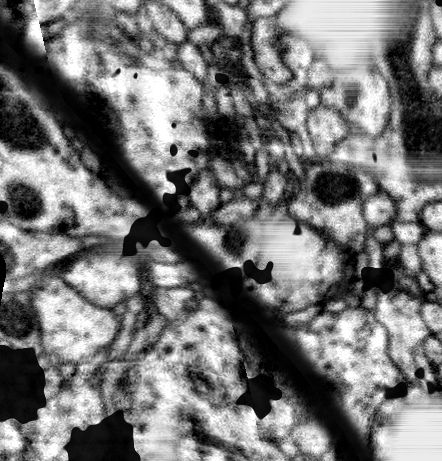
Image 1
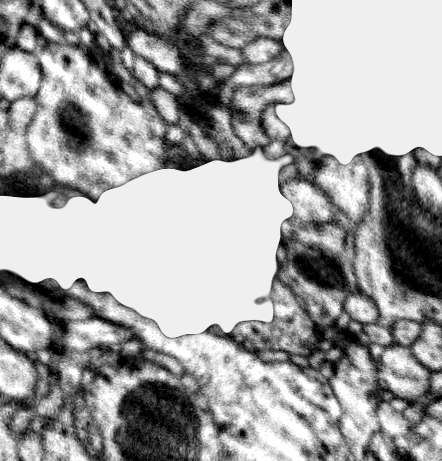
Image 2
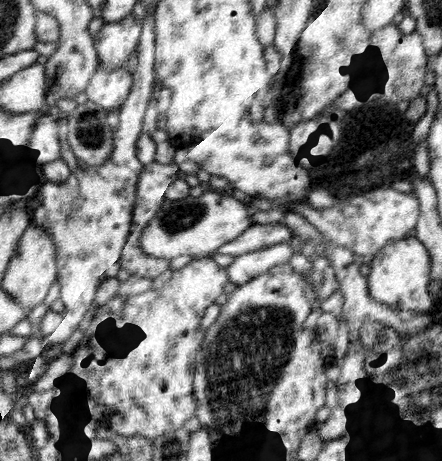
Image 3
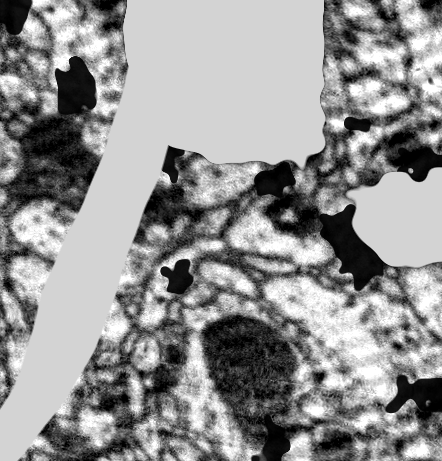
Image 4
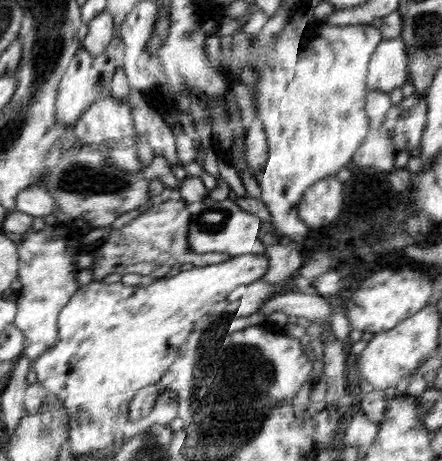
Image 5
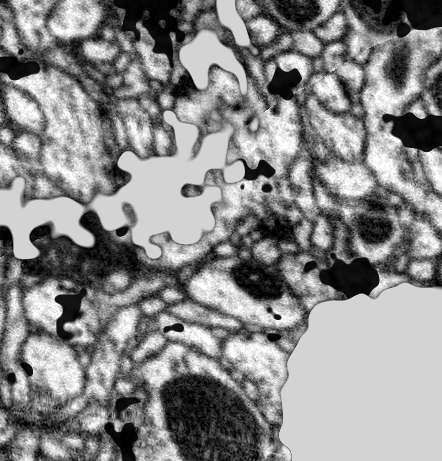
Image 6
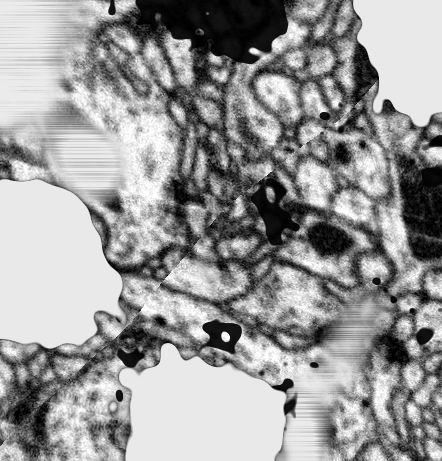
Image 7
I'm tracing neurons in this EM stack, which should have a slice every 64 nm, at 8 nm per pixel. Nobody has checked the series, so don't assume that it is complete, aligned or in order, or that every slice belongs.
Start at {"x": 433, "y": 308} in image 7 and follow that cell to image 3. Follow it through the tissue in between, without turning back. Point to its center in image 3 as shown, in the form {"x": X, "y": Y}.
{"x": 31, "y": 270}

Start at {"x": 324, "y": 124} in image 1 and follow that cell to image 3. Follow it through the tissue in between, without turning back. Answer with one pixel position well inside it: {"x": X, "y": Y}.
{"x": 107, "y": 89}

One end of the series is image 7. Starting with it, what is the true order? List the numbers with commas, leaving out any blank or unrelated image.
7, 1, 2, 5, 4, 6, 3

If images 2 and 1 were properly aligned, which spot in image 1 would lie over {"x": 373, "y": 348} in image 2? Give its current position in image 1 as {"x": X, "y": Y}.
{"x": 407, "y": 248}

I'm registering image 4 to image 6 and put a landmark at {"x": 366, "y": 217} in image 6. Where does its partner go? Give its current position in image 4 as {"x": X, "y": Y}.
{"x": 400, "y": 136}

